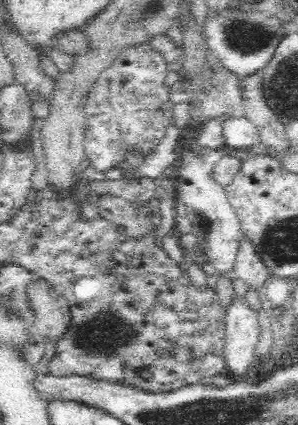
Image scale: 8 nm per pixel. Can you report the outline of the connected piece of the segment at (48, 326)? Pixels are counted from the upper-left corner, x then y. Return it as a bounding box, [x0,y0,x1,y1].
[29,281,72,344]

